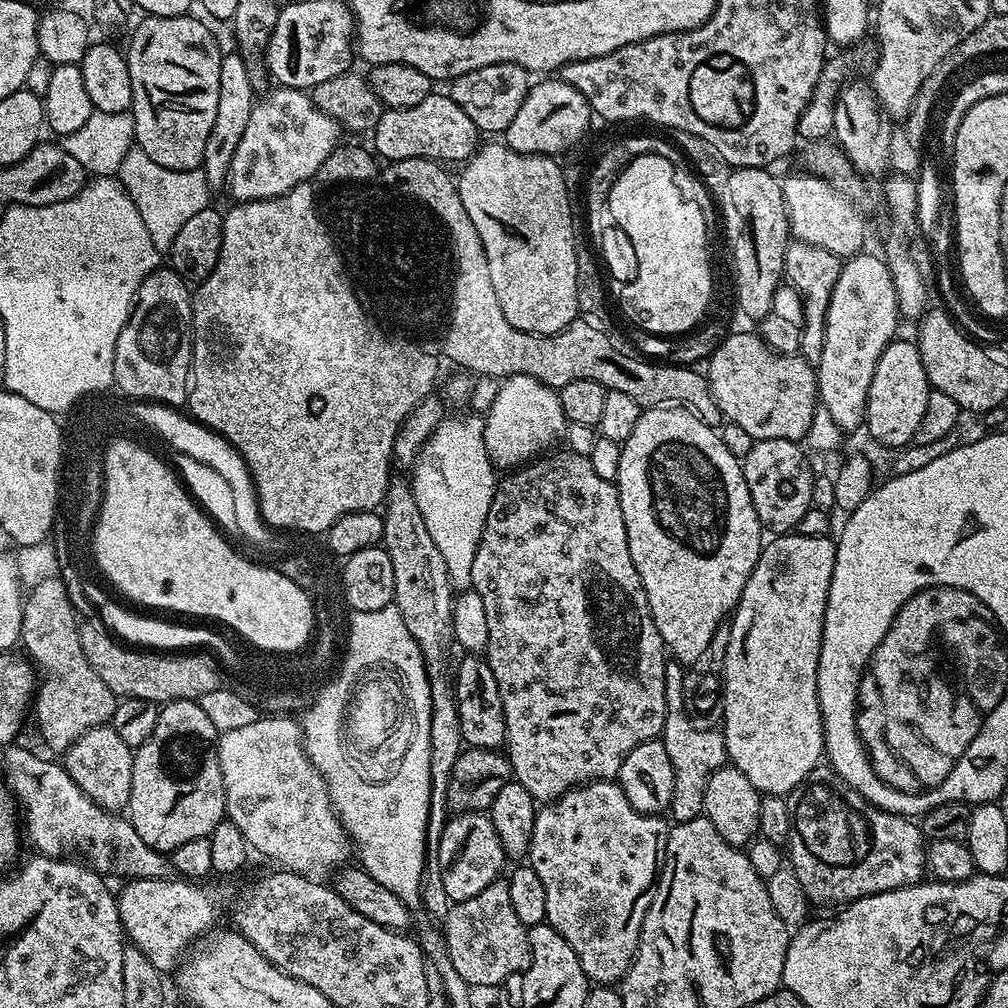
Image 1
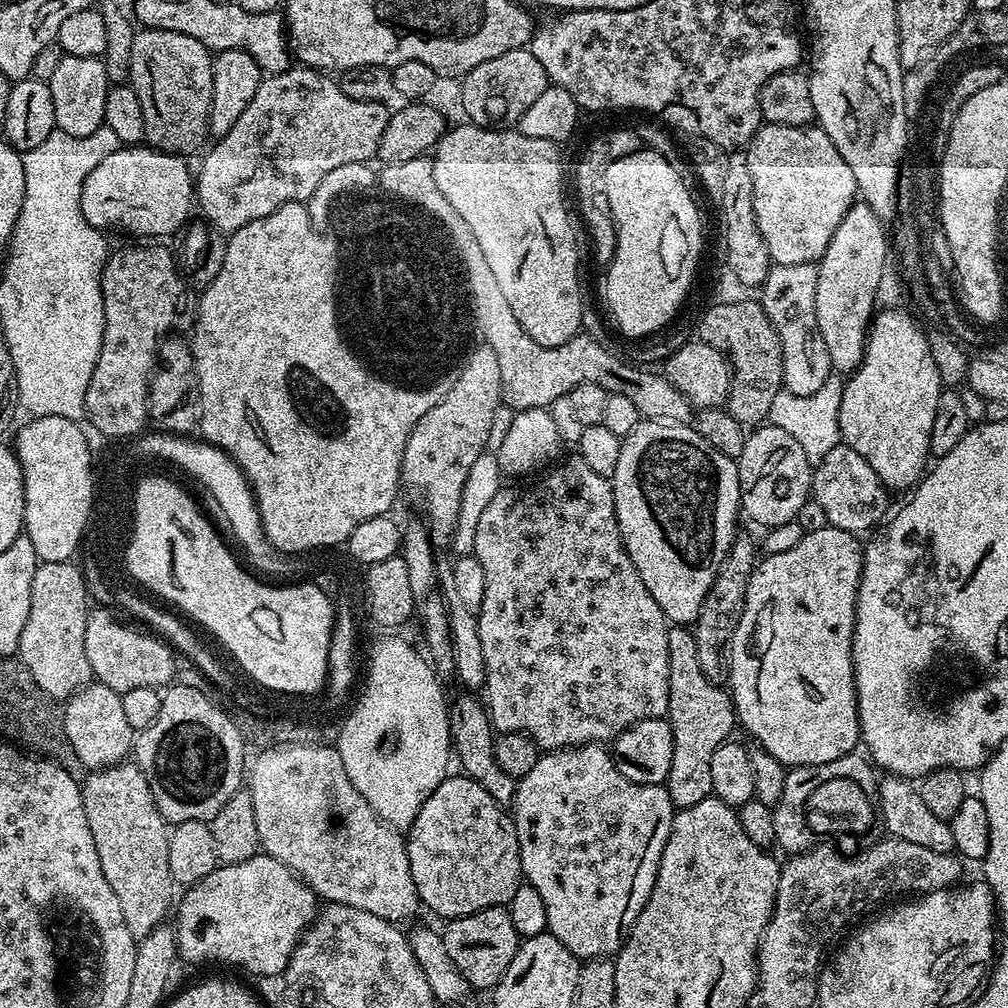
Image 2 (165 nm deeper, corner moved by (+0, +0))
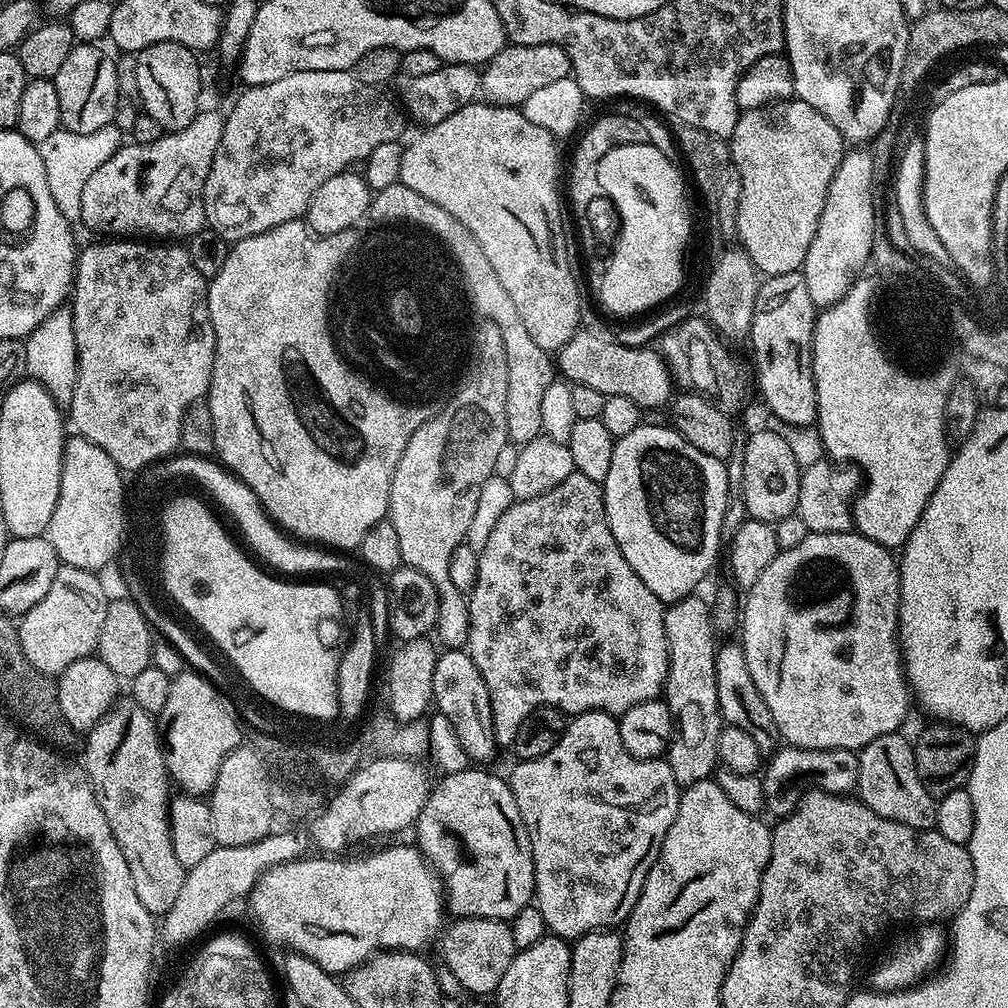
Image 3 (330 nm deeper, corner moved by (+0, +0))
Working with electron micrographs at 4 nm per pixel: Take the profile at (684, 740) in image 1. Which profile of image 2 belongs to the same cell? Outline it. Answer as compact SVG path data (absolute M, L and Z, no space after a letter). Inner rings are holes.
M669 627L666 650L670 654L666 719L674 734L674 762L670 762L666 787L673 809L679 810L695 806L702 802L702 798L713 795L710 758L714 758L714 750L718 750L718 746L733 735L732 727L735 729L738 721L731 695L702 674L702 662L698 662L698 646L694 643L691 627Z

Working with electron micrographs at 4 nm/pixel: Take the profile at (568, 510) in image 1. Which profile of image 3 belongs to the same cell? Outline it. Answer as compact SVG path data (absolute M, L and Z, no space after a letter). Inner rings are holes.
M574 471L570 474L570 478L566 478L566 482L558 482L558 486L554 486L554 490L550 490L538 498L516 500L506 510L506 514L502 514L502 518L498 518L498 522L494 525L494 530L490 530L489 541L486 542L486 546L478 555L480 558L478 562L478 578L474 582L472 591L467 593L468 609L470 610L470 634L468 635L466 650L470 654L470 658L474 658L474 666L478 666L478 674L482 674L482 682L486 682L486 690L490 690L490 710L494 718L494 734L496 735L497 745L501 749L511 749L514 738L518 734L520 723L534 710L538 710L539 708L559 708L565 714L603 710L619 718L623 712L630 710L630 706L638 706L638 702L657 699L663 693L664 683L668 677L668 643L666 642L666 622L664 621L666 605L664 601L660 600L654 594L654 590L650 590L646 586L646 582L642 582L642 578L638 578L634 566L630 566L630 562L626 562L626 558L622 558L622 550L618 550L618 542L614 542L614 534L610 534L610 522L606 518L606 510L604 509L604 489L601 485L596 484L590 478L586 478L586 474Z

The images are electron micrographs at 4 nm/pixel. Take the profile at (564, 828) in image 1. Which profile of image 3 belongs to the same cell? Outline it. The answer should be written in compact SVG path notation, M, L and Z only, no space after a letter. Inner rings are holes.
M593 710L571 717L568 728L562 734L558 746L554 746L554 750L542 754L542 758L519 761L515 766L517 768L513 770L512 776L510 775L510 783L514 798L518 802L518 810L522 814L522 822L528 831L530 850L534 854L534 882L536 883L534 907L542 910L542 918L546 918L549 933L560 937L561 940L575 942L588 932L619 929L634 910L642 886L646 882L646 874L660 856L662 842L674 822L674 814L678 814L678 802L682 788L676 783L674 770L670 770L667 759L639 760L634 758L634 754L630 754L630 750L622 746L619 719L609 712Z

